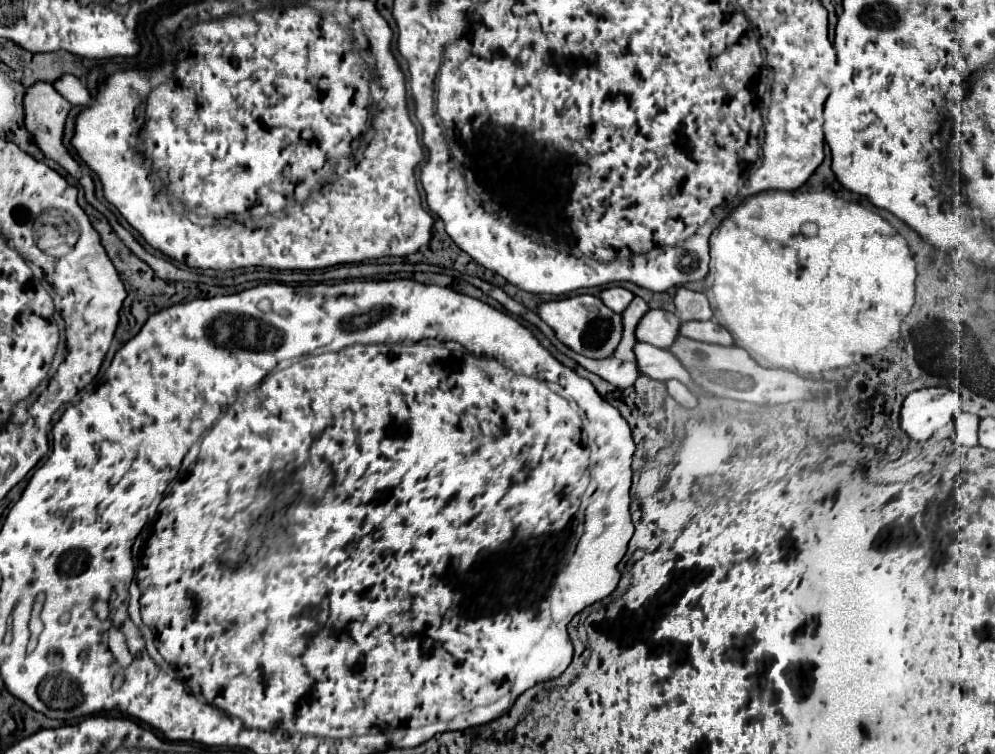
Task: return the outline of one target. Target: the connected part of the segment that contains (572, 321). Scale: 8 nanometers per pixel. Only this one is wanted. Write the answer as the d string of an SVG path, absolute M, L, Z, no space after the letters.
M579 294L579 296L571 296L571 298L563 298L563 300L545 302L539 306L537 314L555 330L557 338L565 346L569 346L577 354L593 358L593 360L613 356L613 352L617 350L621 336L623 336L621 316L615 314L613 310L609 310L601 298L591 296L591 294Z

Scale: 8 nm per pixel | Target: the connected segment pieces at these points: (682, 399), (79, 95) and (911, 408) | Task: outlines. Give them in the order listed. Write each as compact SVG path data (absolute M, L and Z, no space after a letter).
M667 380L665 384L667 384L667 392L669 392L683 408L695 408L695 406L699 404L697 396L693 396L681 382L677 382L677 380Z
M67 74L65 78L61 78L61 82L55 84L55 88L59 90L59 94L63 94L75 106L87 106L89 100L91 100L89 90L75 76L69 76Z
M921 388L911 392L901 412L909 412L901 418L901 428L915 440L927 440L933 432L953 420L963 408L961 396L951 388Z

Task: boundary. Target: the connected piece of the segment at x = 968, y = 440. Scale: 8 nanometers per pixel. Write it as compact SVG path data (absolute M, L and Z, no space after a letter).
M959 412L955 416L955 440L961 446L977 446L977 428L979 418L971 412Z

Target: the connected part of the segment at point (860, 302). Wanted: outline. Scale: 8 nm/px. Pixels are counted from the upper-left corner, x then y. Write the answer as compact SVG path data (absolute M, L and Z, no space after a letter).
M761 192L749 196L721 226L711 234L711 262L713 262L713 296L717 308L727 320L727 328L733 338L747 350L755 350L761 358L771 362L775 368L785 368L799 374L819 374L823 370L833 370L841 366L851 366L867 356L877 354L887 348L889 342L899 334L903 318L909 314L915 298L915 260L907 248L907 242L895 228L883 220L877 212L867 210L855 202L847 202L827 192Z

